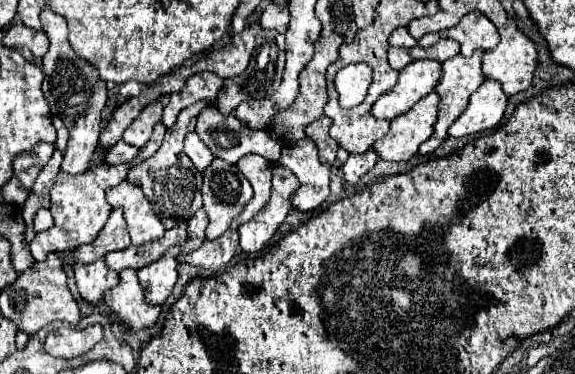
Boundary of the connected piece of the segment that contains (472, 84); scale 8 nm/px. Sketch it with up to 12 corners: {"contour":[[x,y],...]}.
{"contour":[[482,52],[442,62],[434,86],[440,96],[438,122],[420,154],[448,136],[466,110],[470,94],[484,82]]}

